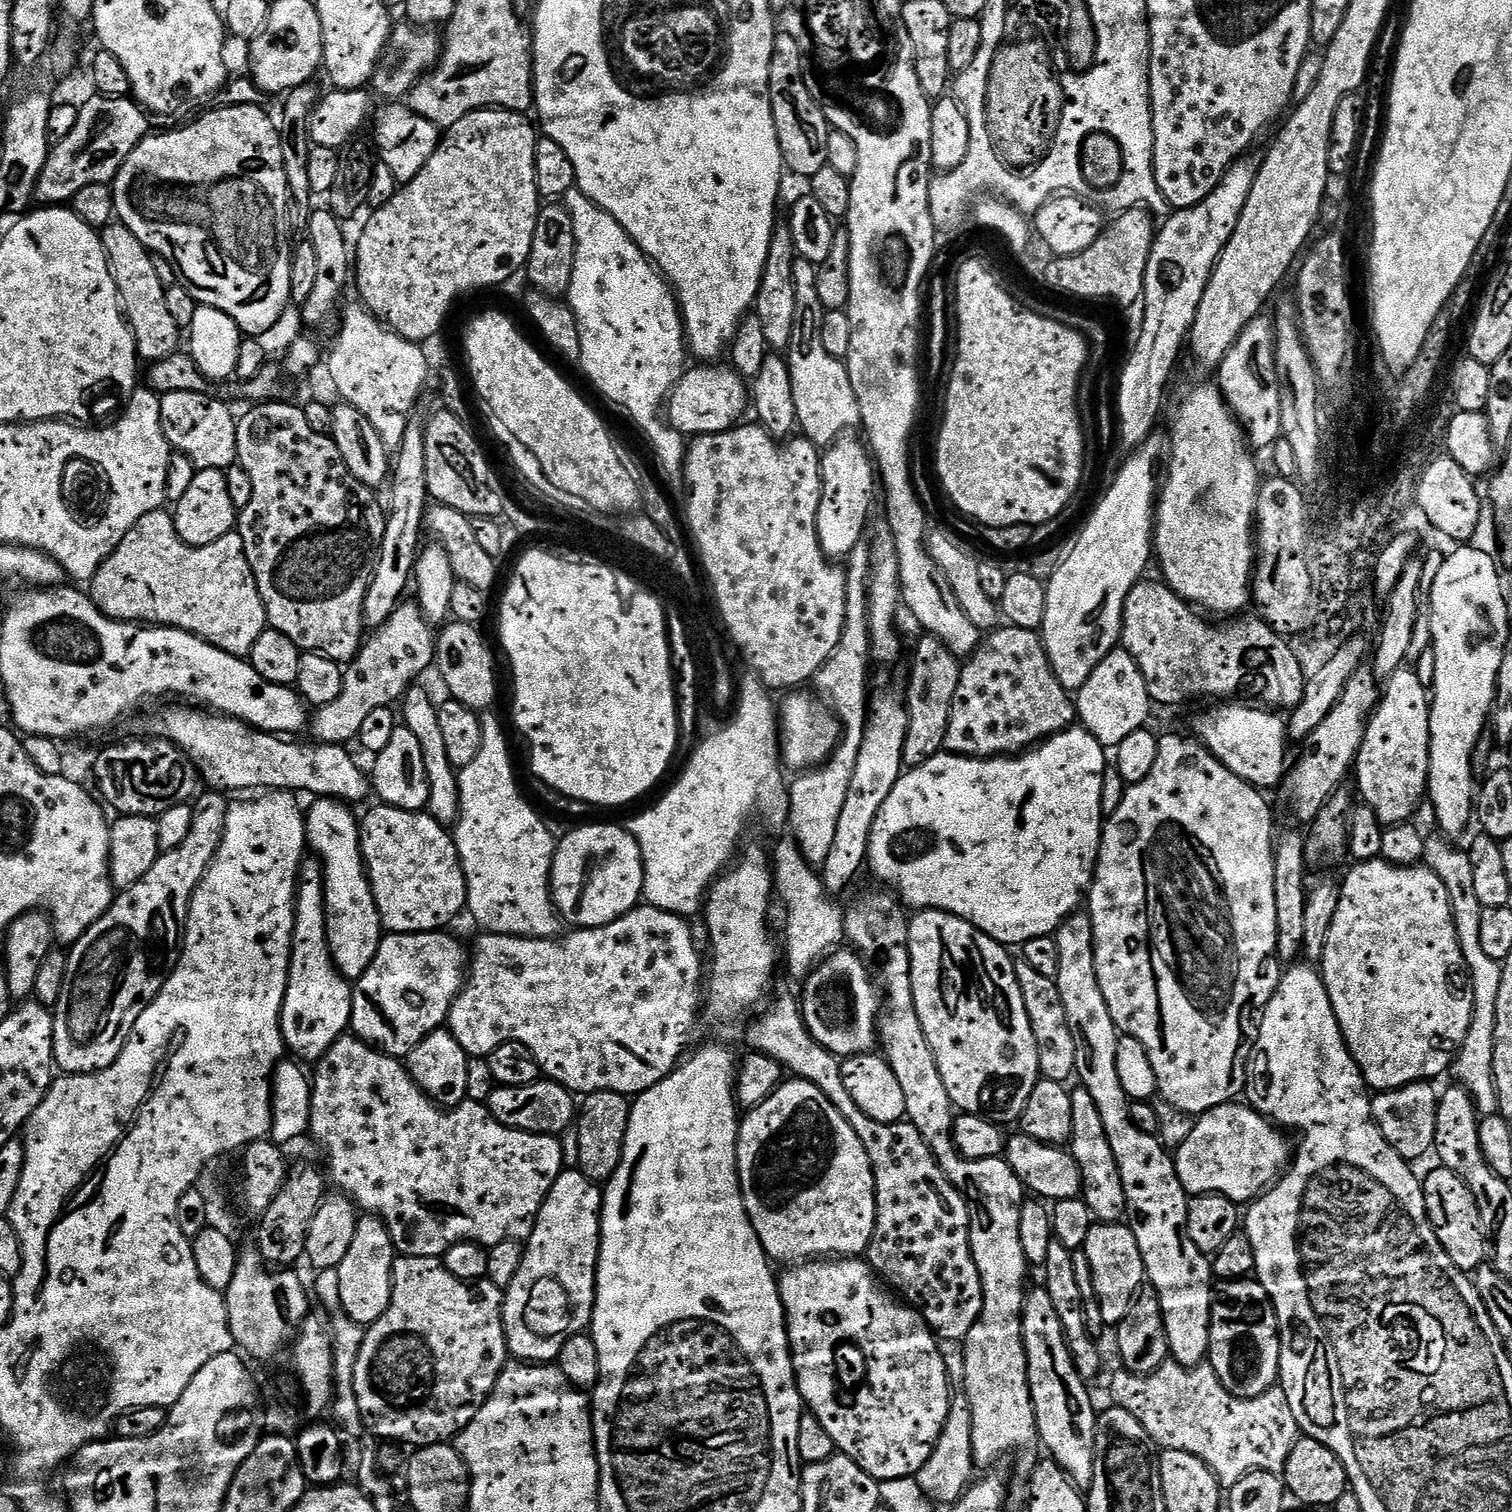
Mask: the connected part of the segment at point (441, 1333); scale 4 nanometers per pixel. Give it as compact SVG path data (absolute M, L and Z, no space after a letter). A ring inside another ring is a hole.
M397 1255L392 1267L392 1297L390 1306L378 1322L374 1322L364 1333L364 1341L358 1350L358 1362L354 1366L354 1394L358 1398L358 1410L364 1420L364 1428L372 1436L384 1442L399 1442L401 1445L412 1444L417 1449L424 1448L428 1444L443 1444L460 1435L460 1431L482 1410L487 1402L488 1395L494 1390L501 1372L509 1363L510 1353L508 1339L504 1333L504 1292L494 1282L487 1278L472 1283L466 1280L454 1278L450 1270L446 1270L443 1259L435 1256L402 1256Z

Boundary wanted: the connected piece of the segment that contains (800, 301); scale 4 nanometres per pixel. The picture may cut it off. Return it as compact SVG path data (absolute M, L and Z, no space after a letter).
M797 259L794 266L794 326L793 338L786 349L790 378L794 382L794 406L798 409L796 419L803 439L824 450L841 436L859 429L860 406L850 384L848 365L836 360L822 346L822 318L825 310L818 298L817 265L808 260Z

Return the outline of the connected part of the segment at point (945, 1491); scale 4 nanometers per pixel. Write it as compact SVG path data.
M940 1340L940 1353L942 1362L946 1366L948 1381L952 1384L952 1401L950 1402L950 1414L946 1414L946 1426L942 1426L942 1434L930 1454L926 1458L926 1466L916 1472L918 1486L922 1486L922 1494L930 1498L937 1506L951 1506L959 1500L969 1484L973 1483L974 1469L974 1414L970 1414L970 1398L964 1390L966 1382L966 1358L964 1357L964 1346L959 1340Z

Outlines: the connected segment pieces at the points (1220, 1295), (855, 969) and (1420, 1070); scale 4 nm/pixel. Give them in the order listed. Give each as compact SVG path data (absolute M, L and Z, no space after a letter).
M1255 1279L1226 1280L1215 1289L1207 1363L1212 1365L1218 1382L1222 1382L1222 1386L1226 1386L1230 1394L1243 1400L1258 1398L1258 1394L1266 1394L1266 1390L1277 1387L1280 1379L1280 1327L1276 1321L1272 1299Z
M837 950L821 960L820 965L803 981L804 996L799 997L800 1013L804 1016L804 1025L808 1027L808 1032L823 1048L841 1058L861 1056L877 1047L878 1021L882 1015L882 992L868 965L855 951L844 951Z
M1383 858L1375 860L1366 860L1363 862L1356 862L1351 865L1353 868L1345 874L1344 880L1340 884L1340 897L1338 898L1338 910L1334 913L1334 922L1330 926L1330 935L1326 938L1326 950L1324 951L1324 959L1319 961L1318 971L1324 978L1324 985L1330 994L1330 1002L1334 1006L1334 1014L1338 1018L1338 1026L1344 1035L1344 1045L1350 1050L1350 1054L1354 1058L1354 1062L1359 1066L1360 1073L1364 1076L1364 1082L1368 1085L1373 1093L1379 1094L1381 1092L1393 1092L1395 1088L1405 1088L1407 1084L1419 1084L1421 1082L1435 1081L1435 1076L1440 1076L1444 1071L1453 1067L1455 1058L1460 1053L1460 1048L1464 1045L1466 1034L1470 1030L1470 1022L1474 1014L1474 990L1472 989L1472 979L1468 973L1468 967L1464 961L1464 955L1460 949L1458 942L1458 934L1454 926L1454 918L1452 917L1452 907L1450 906L1450 894L1446 894L1446 886L1442 886L1442 878L1438 878L1438 874L1434 874L1427 866L1413 866L1410 868L1403 868L1397 864L1389 864Z

